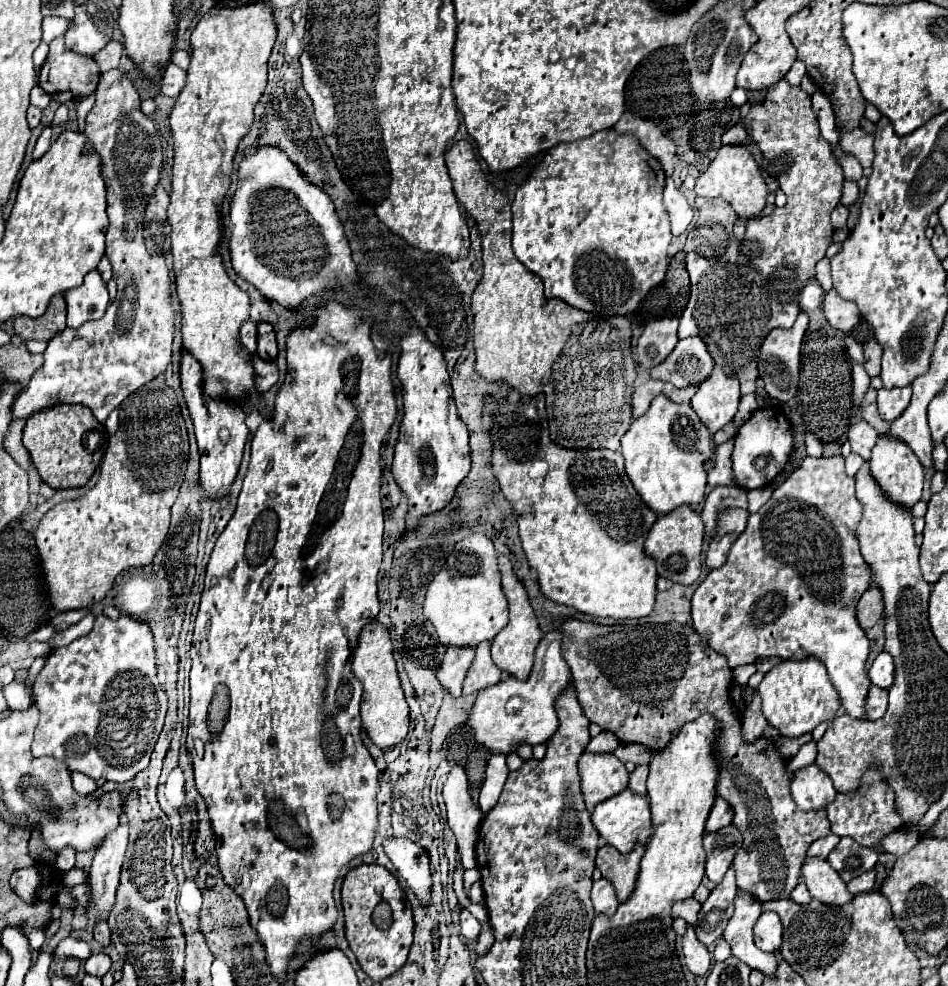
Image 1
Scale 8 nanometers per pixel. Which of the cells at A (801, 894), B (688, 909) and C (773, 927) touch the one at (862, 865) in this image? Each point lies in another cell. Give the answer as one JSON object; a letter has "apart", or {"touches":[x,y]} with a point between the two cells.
{"A":"apart","B":"apart","C":"apart"}

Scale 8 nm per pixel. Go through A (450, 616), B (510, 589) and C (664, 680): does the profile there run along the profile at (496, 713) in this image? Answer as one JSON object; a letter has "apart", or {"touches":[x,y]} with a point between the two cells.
{"A":"apart","B":{"touches":[532,663]},"C":{"touches":[565,658]}}

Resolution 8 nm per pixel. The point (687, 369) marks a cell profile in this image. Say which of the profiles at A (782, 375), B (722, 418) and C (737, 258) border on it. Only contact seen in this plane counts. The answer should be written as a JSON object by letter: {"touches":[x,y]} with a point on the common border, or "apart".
{"A":"apart","B":{"touches":[706,378]},"C":{"touches":[705,346]}}

